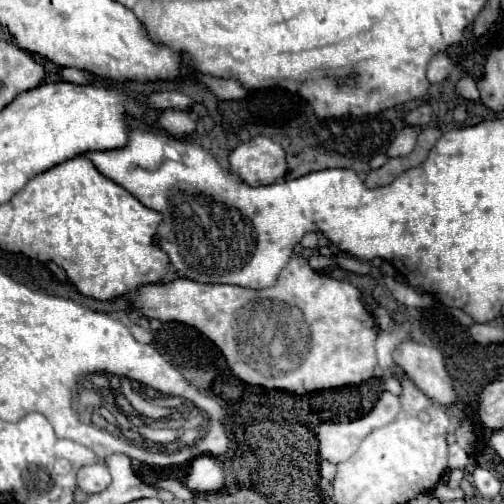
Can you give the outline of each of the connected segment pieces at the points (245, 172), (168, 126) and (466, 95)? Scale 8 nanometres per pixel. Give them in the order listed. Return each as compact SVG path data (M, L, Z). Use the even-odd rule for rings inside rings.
M254 137L248 143L238 145L230 153L230 167L242 179L248 179L252 187L272 185L286 175L286 151L282 145L274 143L268 137Z
M166 109L158 117L158 125L174 139L184 139L196 129L196 123L190 113L176 111L176 109Z
M462 77L460 83L458 83L458 87L456 87L456 91L466 101L478 101L478 97L480 97L480 93L476 89L476 83L470 77Z

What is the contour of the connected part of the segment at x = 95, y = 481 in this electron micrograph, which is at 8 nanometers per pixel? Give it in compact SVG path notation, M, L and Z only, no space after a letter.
M104 463L86 465L78 471L78 487L88 495L104 491L110 485L110 481L112 481L112 477Z

